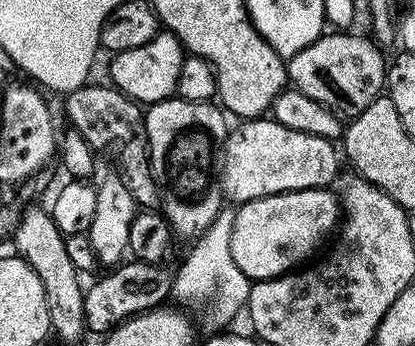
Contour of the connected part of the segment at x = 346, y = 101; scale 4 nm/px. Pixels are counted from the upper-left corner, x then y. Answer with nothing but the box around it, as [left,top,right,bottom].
[286,32,386,116]

